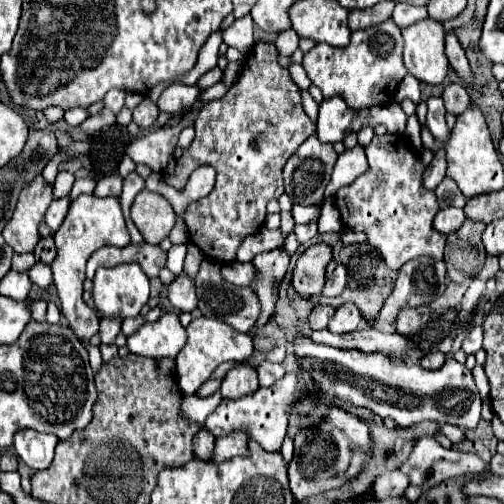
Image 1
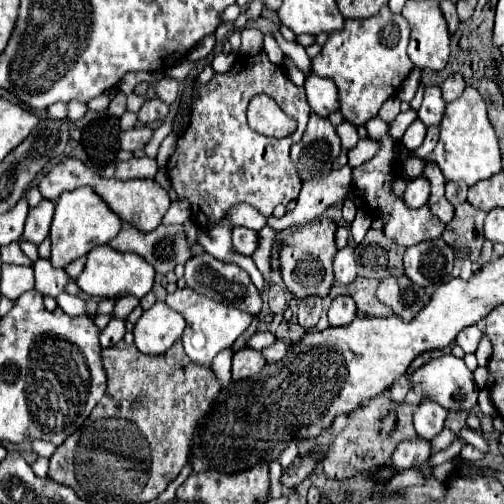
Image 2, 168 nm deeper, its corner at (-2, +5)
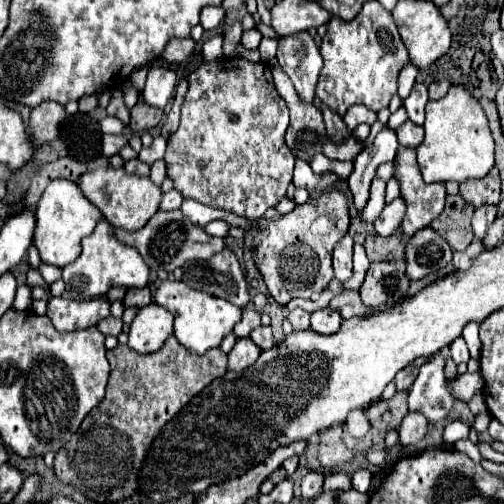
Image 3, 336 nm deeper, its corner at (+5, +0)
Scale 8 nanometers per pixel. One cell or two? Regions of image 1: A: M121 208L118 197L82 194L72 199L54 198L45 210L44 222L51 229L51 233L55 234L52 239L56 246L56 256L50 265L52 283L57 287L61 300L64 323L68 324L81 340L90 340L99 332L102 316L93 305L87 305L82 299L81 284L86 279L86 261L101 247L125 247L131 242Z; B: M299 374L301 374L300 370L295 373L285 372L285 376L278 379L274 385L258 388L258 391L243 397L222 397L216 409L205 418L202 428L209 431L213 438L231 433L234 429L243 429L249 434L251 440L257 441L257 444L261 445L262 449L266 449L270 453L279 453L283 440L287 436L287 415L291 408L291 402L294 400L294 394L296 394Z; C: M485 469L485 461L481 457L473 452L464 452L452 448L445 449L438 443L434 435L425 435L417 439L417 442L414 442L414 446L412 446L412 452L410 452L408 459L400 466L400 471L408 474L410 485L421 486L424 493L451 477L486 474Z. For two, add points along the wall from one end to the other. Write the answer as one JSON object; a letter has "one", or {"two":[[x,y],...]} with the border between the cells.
{"A":{"two":[[71,199],[64,218],[54,233]]},"B":"one","C":"one"}

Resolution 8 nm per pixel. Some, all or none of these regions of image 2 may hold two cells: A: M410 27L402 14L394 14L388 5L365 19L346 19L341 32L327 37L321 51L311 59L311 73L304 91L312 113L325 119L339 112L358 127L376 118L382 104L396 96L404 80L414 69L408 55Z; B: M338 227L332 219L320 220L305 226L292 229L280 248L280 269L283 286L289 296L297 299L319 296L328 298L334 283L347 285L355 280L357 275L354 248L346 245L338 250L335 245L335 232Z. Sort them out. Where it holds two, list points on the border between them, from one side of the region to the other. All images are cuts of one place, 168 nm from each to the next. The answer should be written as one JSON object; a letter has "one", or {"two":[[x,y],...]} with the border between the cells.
{"A":{"two":[[311,72],[329,78],[335,84],[338,91],[340,110]]},"B":{"two":[[338,250],[331,264],[335,281]]}}

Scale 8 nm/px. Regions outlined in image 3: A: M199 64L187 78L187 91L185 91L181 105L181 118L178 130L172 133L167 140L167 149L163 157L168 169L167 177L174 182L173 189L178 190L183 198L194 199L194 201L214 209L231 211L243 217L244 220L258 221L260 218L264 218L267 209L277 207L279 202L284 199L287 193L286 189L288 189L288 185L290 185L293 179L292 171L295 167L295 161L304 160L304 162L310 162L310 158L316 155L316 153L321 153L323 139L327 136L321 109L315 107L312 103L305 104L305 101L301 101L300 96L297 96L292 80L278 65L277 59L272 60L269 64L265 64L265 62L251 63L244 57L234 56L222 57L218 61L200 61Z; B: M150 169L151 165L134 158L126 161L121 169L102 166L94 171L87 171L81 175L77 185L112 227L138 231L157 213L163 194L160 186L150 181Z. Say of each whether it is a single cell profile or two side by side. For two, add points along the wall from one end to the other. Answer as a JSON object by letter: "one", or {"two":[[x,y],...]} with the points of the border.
{"A":{"two":[[269,64],[276,91],[286,103],[289,111],[284,142],[297,159]]},"B":{"two":[[124,168],[128,173],[148,176]]}}

